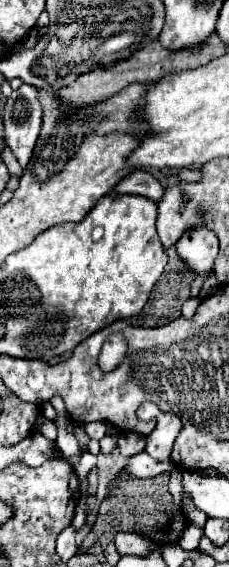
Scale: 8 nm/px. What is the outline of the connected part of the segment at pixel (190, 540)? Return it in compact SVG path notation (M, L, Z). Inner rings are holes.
M189 524L189 526L185 526L185 530L181 532L177 544L179 544L183 550L197 550L199 540L201 540L201 530L199 530L197 526Z

